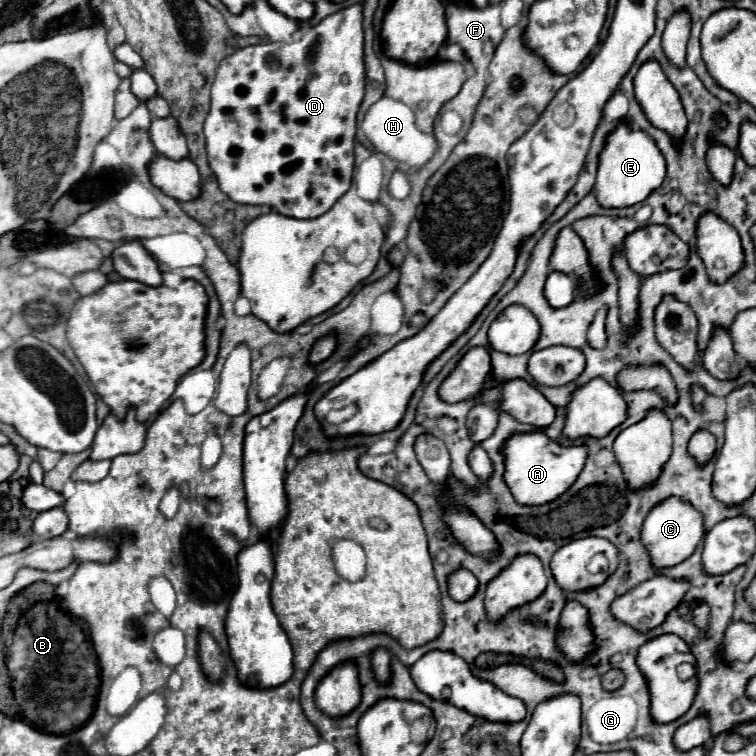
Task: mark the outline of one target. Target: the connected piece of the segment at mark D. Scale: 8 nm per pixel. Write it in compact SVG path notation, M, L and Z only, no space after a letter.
M363 4L347 6L325 20L321 20L317 26L299 28L293 34L293 44L281 44L281 42L267 42L259 46L247 46L231 56L227 56L219 68L217 76L211 88L211 110L205 120L205 140L207 140L207 156L211 170L215 172L219 180L219 188L231 196L231 200L239 204L269 204L275 212L291 216L291 218L317 218L325 214L351 186L351 176L355 168L355 132L357 132L357 112L365 96L365 54L363 54L365 34L363 34Z

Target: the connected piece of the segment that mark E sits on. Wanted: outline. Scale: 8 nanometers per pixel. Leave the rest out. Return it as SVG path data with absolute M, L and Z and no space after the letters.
M619 124L615 132L607 136L607 144L599 156L599 170L595 182L595 196L603 208L625 208L637 202L643 202L653 190L657 190L665 180L665 158L659 152L657 144L641 130L633 130L627 124Z

